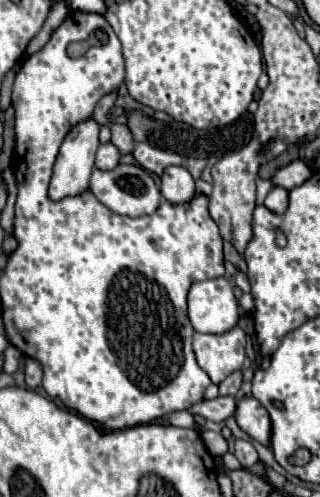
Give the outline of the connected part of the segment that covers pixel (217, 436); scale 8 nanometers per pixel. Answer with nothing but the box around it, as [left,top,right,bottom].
[201,429,227,455]

